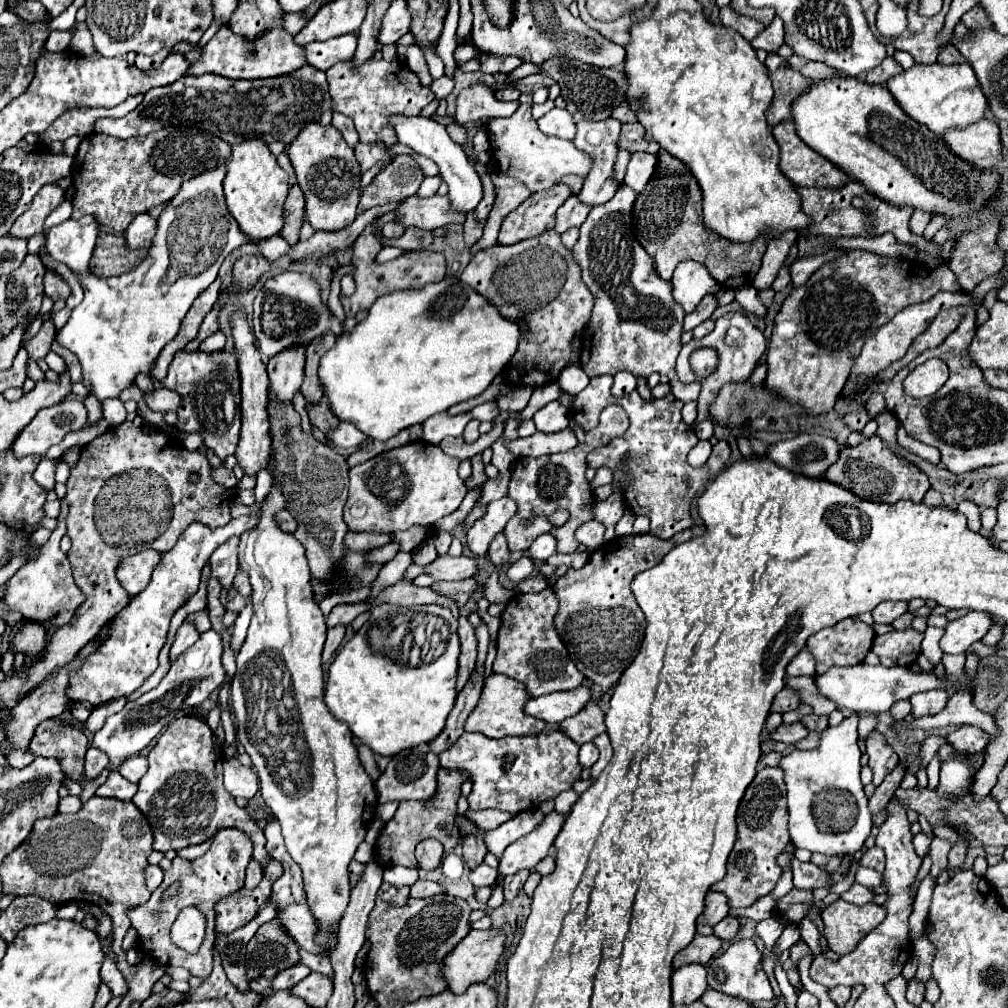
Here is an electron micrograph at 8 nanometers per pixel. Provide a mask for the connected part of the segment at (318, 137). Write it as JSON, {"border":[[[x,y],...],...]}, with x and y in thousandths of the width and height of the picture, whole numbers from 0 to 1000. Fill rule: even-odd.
{"border":[[[310,123],[286,145],[286,155],[304,194],[304,214],[312,228],[339,228],[355,212],[357,200],[357,163],[351,149],[341,141],[331,125]]]}

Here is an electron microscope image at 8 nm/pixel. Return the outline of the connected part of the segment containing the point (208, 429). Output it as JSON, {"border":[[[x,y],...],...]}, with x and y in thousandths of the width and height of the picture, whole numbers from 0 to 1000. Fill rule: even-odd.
{"border":[[[175,349],[167,373],[161,379],[163,385],[175,387],[181,391],[181,405],[177,407],[177,425],[183,429],[198,429],[202,435],[204,444],[210,444],[214,452],[220,456],[228,450],[232,450],[238,435],[238,409],[236,403],[232,407],[232,415],[226,421],[224,411],[218,401],[210,401],[210,389],[228,389],[232,397],[236,397],[238,389],[238,377],[236,377],[236,363],[234,363],[234,353],[230,349]]]}

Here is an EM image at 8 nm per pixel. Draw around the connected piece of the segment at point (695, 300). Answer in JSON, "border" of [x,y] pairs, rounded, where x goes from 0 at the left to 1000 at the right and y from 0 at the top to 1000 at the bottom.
{"border":[[[679,258],[673,262],[667,284],[669,298],[677,302],[681,310],[687,310],[700,292],[710,292],[714,288],[714,282],[702,272],[702,266],[687,258]]]}

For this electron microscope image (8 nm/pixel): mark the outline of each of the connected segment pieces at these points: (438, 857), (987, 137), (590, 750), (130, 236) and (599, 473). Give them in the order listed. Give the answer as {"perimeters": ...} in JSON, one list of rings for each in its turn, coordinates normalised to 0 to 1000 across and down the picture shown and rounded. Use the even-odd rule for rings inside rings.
{"perimeters":[[[[419,833],[413,839],[413,853],[415,853],[415,859],[421,863],[433,863],[438,855],[438,849],[440,849],[440,843],[435,833]]],[[[972,119],[956,129],[940,129],[937,139],[946,153],[972,169],[982,169],[994,159],[992,125],[984,119]]],[[[589,736],[577,738],[577,740],[575,740],[575,758],[581,760],[581,762],[585,762],[591,754],[593,754],[593,744],[591,744]]],[[[147,210],[133,216],[127,228],[123,230],[125,242],[129,246],[147,246],[151,242],[153,232],[155,232],[155,216],[151,216]]],[[[595,462],[595,464],[591,464],[591,472],[585,478],[585,484],[589,486],[589,484],[593,484],[597,480],[605,480],[605,478],[607,478],[607,466],[603,466],[603,462]]]]}

